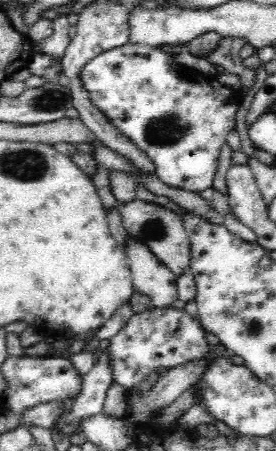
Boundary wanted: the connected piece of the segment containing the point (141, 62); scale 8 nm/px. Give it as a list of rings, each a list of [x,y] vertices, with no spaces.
[[[129,42],[89,59],[81,67],[79,80],[85,91],[89,92],[89,100],[107,121],[141,151],[145,151],[155,166],[155,176],[161,182],[193,193],[212,186],[221,146],[229,130],[236,126],[241,93],[225,88],[216,77],[197,75],[159,48]]]

